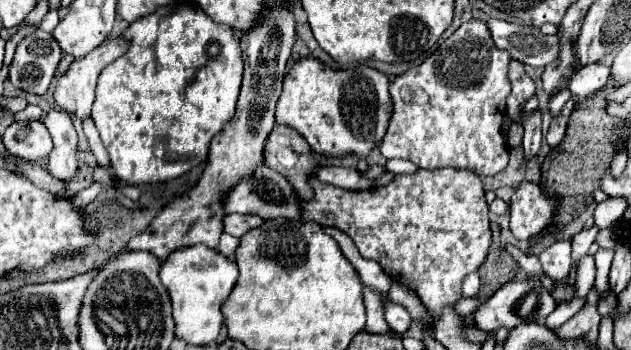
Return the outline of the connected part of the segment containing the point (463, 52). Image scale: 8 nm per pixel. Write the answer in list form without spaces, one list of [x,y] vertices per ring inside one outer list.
[[[482,21],[462,23],[422,65],[398,75],[390,83],[390,95],[394,101],[394,113],[386,137],[380,143],[380,151],[386,159],[406,159],[422,169],[458,167],[472,171],[480,177],[492,177],[506,169],[508,147],[502,137],[502,119],[506,109],[506,97],[510,83],[506,77],[510,63],[508,51],[500,51],[492,43],[488,25]]]

